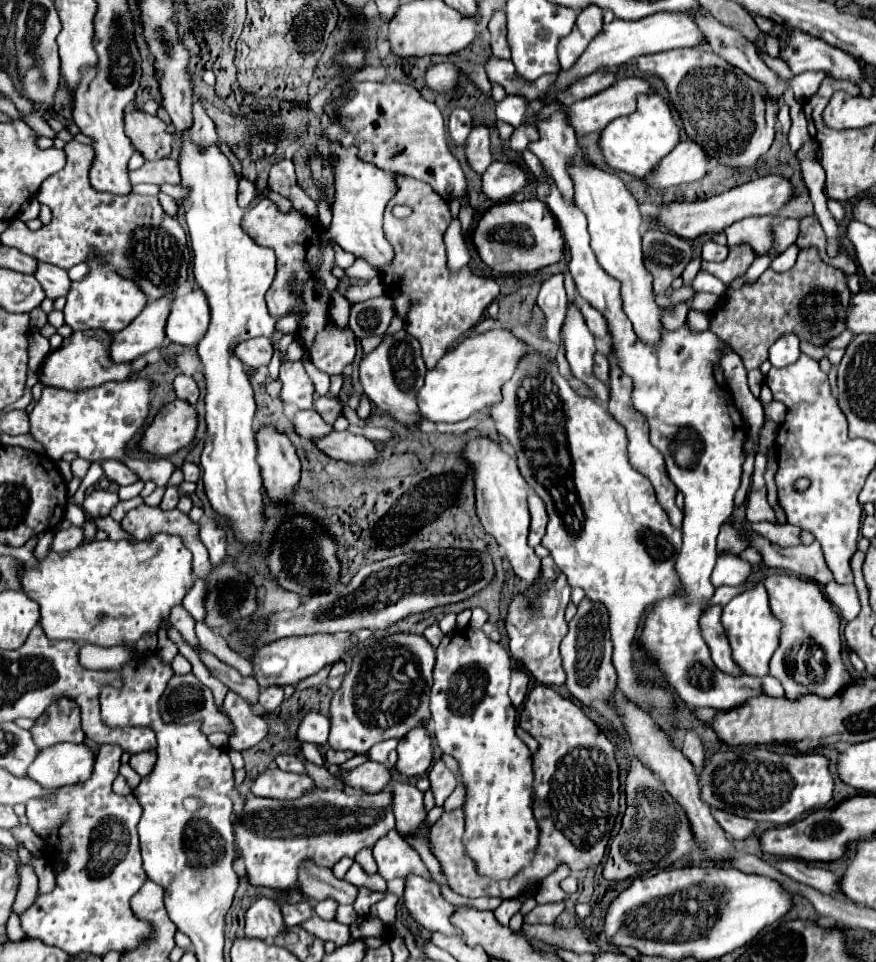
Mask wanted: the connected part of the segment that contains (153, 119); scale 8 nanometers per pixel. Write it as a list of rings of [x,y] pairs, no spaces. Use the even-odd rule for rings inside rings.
[[[132,109],[124,115],[126,133],[136,147],[138,153],[142,153],[144,159],[166,159],[172,155],[172,135],[166,133],[164,121],[160,121],[156,115],[140,113],[138,109]]]

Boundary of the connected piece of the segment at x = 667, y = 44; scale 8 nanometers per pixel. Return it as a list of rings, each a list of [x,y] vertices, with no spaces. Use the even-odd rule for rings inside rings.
[[[654,13],[640,21],[614,19],[612,23],[604,25],[602,33],[588,45],[588,49],[582,53],[582,57],[576,61],[576,65],[572,69],[560,71],[556,85],[560,89],[564,89],[574,79],[594,73],[600,67],[622,65],[634,57],[648,55],[648,53],[660,53],[660,51],[668,51],[668,49],[676,49],[676,47],[696,47],[696,45],[702,45],[704,39],[706,37],[700,31],[700,27],[696,25],[696,17],[692,17],[692,13]]]

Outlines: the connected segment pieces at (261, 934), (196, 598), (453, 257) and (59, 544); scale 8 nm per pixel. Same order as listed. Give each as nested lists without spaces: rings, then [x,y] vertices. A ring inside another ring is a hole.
[[[258,897],[246,911],[246,937],[272,941],[282,931],[286,931],[286,923],[276,901]]]
[[[196,577],[194,587],[184,597],[184,609],[194,617],[194,621],[206,621],[206,599],[208,599],[208,585],[204,577]]]
[[[454,219],[444,235],[446,241],[446,251],[448,251],[448,267],[458,269],[470,261],[470,249],[460,233],[460,221]]]
[[[70,527],[68,531],[58,531],[50,545],[50,553],[64,553],[64,551],[76,549],[82,543],[82,539],[84,539],[84,535],[82,535],[80,527]]]

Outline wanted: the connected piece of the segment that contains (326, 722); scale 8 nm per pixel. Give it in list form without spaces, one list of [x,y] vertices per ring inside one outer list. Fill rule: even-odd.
[[[312,711],[302,719],[300,729],[298,729],[298,739],[324,745],[328,741],[328,733],[330,733],[330,719],[322,713]]]

